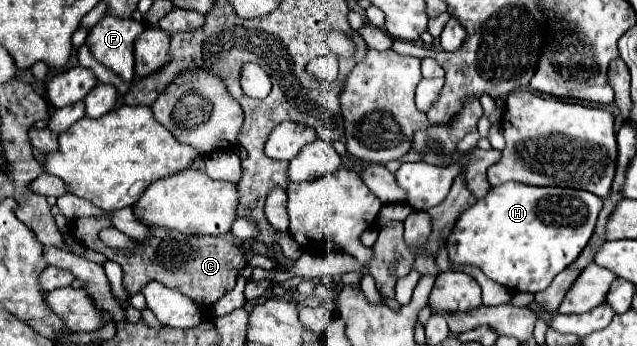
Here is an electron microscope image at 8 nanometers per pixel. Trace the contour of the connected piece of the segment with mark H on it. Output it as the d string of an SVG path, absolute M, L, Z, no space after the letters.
M512 181L502 183L498 187L492 187L482 199L476 199L476 203L470 205L466 211L462 211L460 217L456 219L456 225L450 237L446 239L450 267L452 265L478 267L486 277L504 285L510 291L540 293L552 283L552 279L560 271L564 271L582 253L594 231L600 207L602 199L582 189L532 187Z

